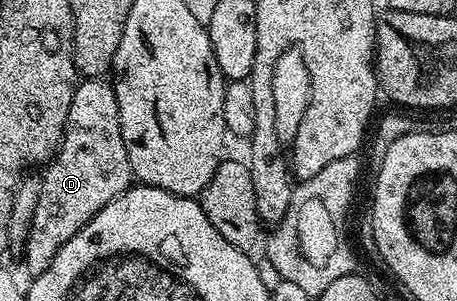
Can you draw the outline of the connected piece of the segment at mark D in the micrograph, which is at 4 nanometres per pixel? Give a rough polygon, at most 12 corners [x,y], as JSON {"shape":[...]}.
{"shape":[[108,80],[78,84],[23,252],[33,275],[134,184]]}

